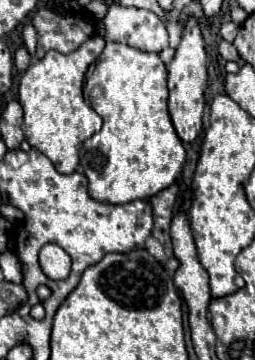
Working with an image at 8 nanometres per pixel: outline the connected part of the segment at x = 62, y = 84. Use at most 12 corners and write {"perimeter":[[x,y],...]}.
{"perimeter":[[100,35],[48,51],[20,79],[26,141],[58,173],[78,167],[100,115],[82,95]]}

